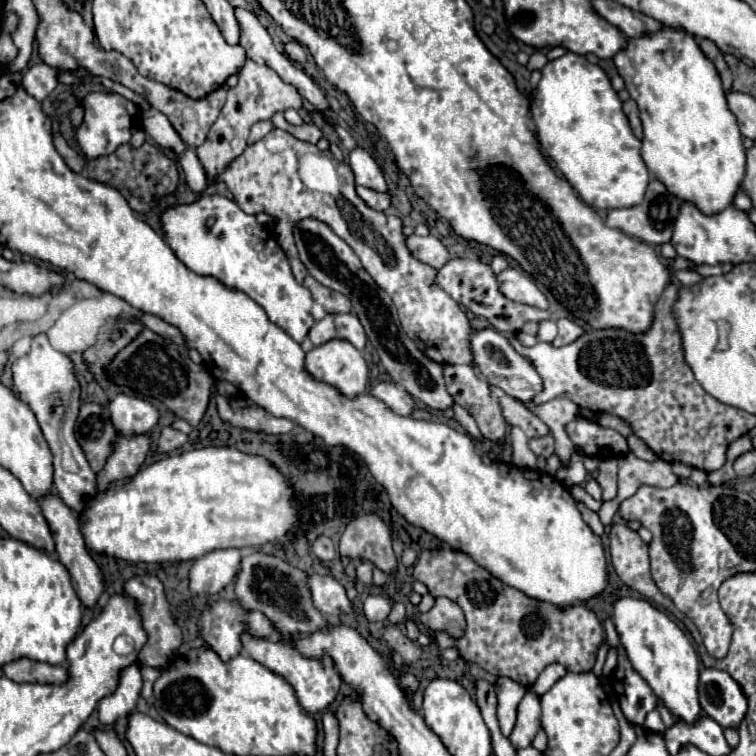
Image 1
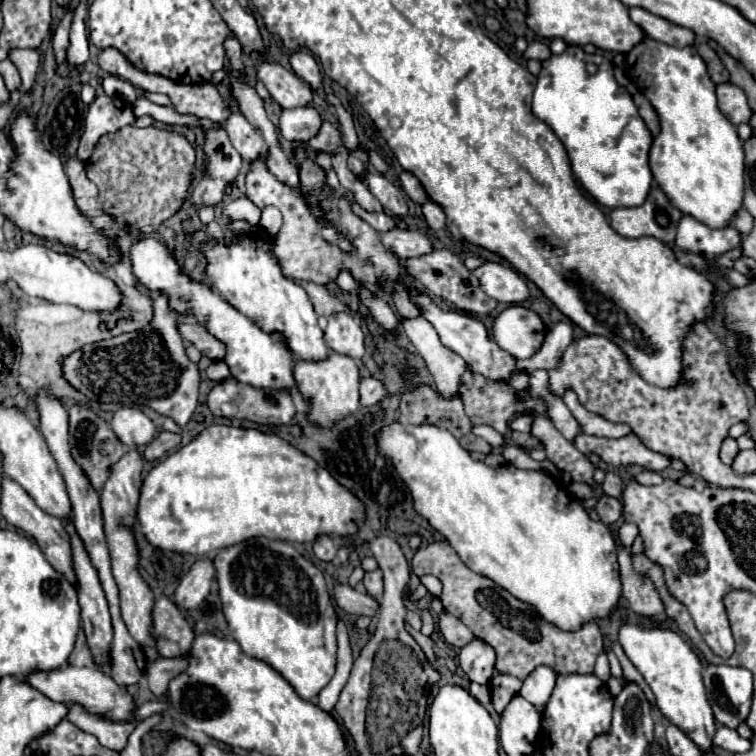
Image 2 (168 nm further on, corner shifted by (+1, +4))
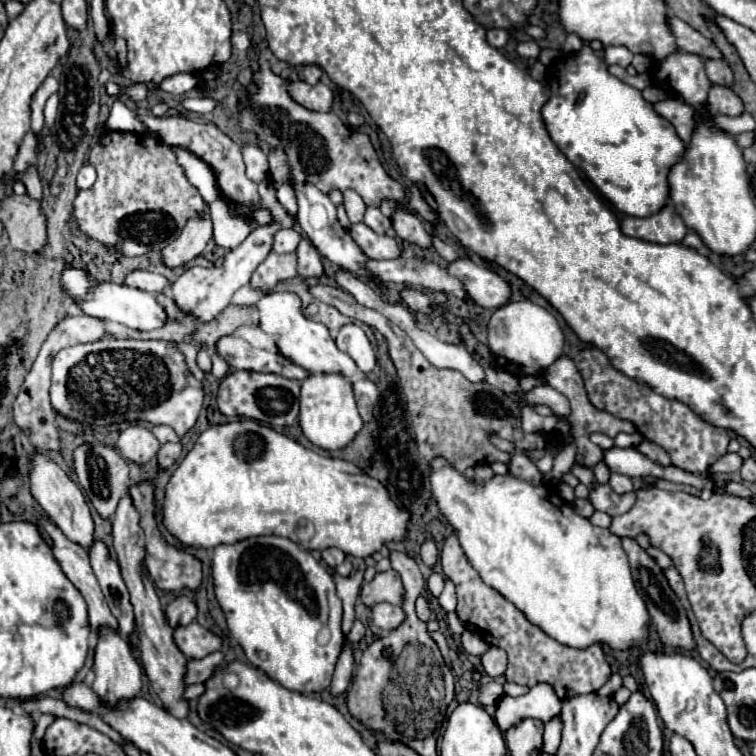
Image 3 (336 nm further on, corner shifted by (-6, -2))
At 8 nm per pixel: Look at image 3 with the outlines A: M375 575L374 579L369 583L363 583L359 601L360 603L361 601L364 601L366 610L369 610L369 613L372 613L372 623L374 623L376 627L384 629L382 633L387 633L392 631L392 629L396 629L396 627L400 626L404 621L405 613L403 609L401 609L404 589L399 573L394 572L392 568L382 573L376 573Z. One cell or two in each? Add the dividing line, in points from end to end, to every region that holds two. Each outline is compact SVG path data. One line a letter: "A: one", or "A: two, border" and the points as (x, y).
A: two, border (400, 606), (380, 601), (368, 609)

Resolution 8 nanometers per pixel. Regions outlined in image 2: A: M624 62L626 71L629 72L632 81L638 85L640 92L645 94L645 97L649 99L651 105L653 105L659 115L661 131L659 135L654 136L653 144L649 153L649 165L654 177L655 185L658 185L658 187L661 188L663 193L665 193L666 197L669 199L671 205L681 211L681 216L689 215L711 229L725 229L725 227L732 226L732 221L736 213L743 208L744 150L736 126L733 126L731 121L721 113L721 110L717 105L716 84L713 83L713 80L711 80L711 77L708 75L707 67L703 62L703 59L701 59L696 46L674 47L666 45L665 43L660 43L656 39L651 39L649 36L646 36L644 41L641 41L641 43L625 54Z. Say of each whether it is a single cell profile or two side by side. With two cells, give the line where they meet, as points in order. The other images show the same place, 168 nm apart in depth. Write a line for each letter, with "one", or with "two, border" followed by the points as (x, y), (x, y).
A: one

